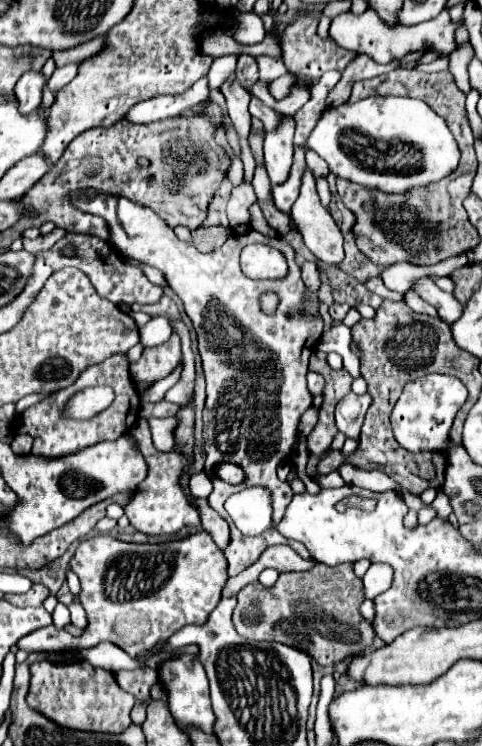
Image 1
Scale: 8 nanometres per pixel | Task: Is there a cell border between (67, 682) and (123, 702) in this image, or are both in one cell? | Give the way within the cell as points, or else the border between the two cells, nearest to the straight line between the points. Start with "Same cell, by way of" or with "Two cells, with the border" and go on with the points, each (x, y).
Same cell, by way of (82, 705)

